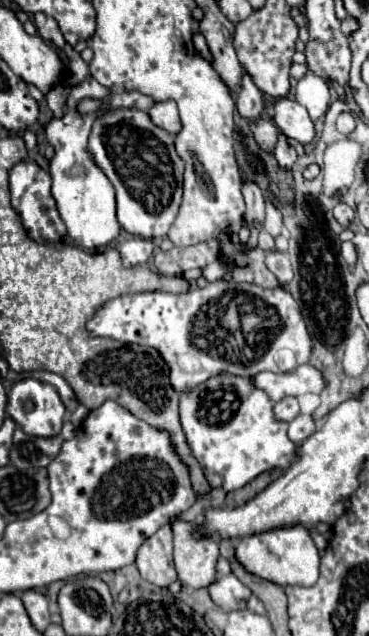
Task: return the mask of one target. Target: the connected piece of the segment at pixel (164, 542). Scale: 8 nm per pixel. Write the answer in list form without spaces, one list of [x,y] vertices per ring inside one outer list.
[[[163,525],[153,537],[149,537],[137,551],[137,569],[143,579],[153,585],[167,587],[177,581],[177,573],[171,557],[171,527]]]

